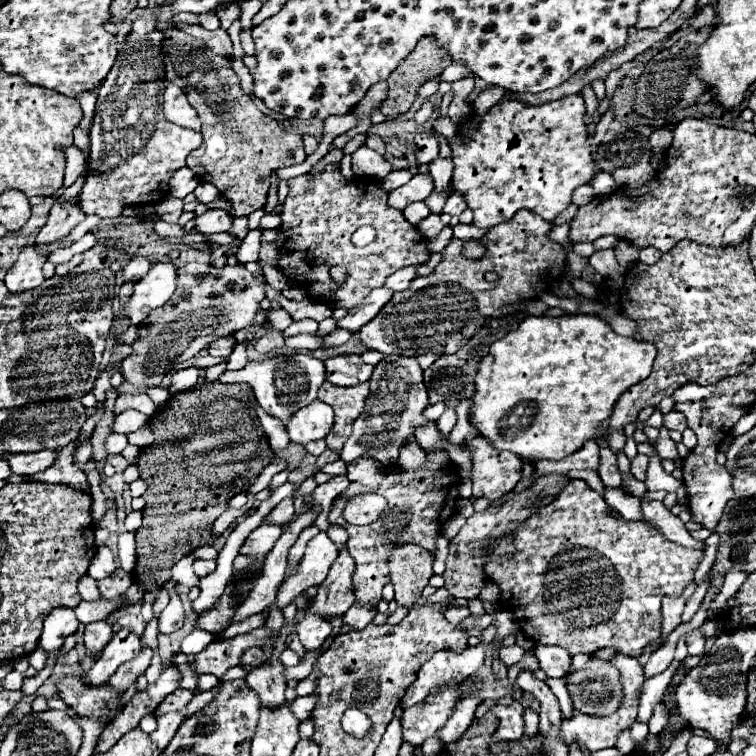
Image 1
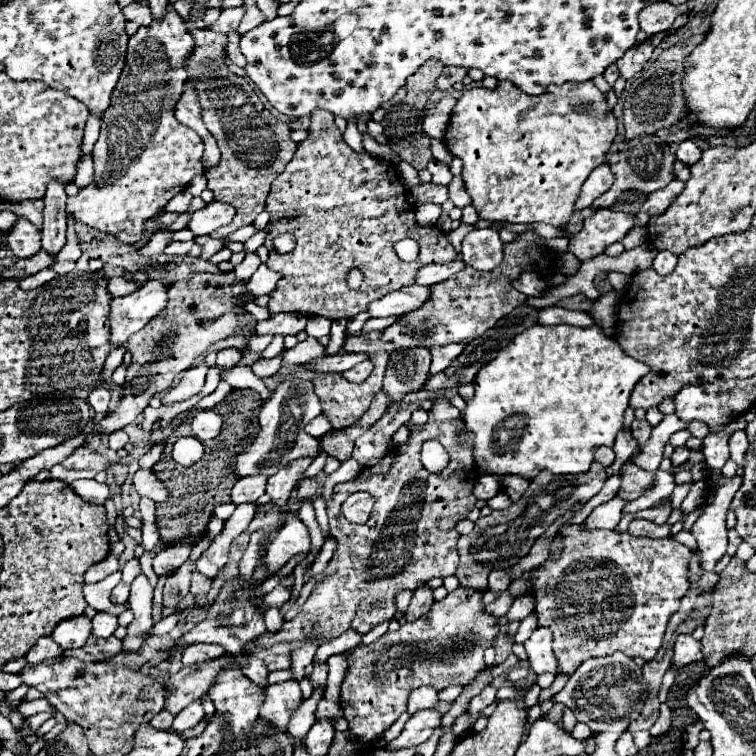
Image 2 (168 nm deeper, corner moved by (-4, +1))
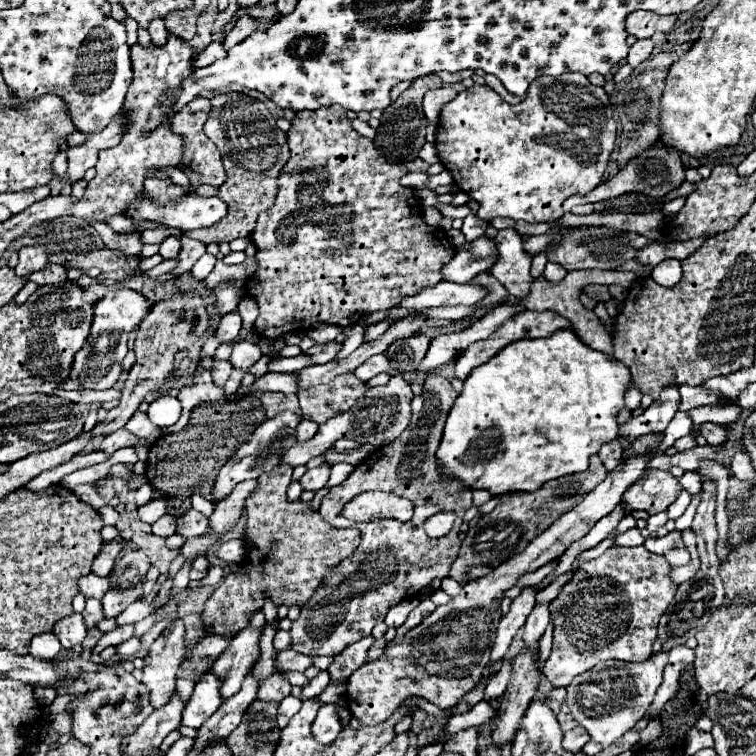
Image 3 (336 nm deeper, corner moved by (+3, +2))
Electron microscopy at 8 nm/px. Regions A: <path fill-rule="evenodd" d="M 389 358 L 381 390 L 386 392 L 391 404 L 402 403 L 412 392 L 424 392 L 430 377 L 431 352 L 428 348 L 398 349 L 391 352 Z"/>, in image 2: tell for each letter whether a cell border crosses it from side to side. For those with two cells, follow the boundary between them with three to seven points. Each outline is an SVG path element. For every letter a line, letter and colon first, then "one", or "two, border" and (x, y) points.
A: one

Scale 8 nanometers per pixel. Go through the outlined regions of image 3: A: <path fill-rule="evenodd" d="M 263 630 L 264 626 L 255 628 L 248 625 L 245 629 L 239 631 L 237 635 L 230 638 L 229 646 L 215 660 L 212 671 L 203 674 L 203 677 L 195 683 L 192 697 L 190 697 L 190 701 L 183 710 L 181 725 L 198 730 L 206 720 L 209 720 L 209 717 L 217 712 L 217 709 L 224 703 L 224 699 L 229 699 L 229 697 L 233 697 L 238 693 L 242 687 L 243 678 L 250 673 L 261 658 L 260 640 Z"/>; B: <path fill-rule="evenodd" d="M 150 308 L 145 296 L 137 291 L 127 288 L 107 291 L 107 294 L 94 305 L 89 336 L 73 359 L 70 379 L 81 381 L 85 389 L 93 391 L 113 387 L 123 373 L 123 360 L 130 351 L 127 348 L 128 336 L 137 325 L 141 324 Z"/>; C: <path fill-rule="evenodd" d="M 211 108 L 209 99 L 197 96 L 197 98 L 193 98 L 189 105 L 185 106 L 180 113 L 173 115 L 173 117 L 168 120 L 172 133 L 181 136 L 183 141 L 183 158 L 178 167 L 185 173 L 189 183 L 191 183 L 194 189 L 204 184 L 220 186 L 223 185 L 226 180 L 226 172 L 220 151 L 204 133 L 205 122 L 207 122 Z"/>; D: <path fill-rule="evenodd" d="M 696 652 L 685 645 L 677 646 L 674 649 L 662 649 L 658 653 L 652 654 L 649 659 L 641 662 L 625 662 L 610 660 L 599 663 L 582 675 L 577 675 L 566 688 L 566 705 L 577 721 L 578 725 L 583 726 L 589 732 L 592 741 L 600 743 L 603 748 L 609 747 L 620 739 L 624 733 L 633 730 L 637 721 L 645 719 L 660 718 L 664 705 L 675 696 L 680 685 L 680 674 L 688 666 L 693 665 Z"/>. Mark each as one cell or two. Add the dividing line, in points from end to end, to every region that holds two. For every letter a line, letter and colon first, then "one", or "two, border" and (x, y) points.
A: two, border (211, 672), (220, 679), (220, 694), (224, 698)
B: one
C: one
D: two, border (668, 650), (667, 661), (663, 669), (662, 683), (656, 689), (644, 716)

